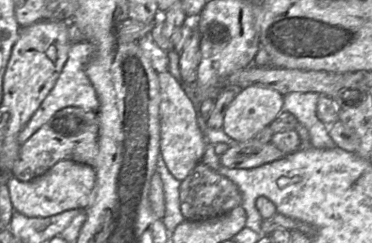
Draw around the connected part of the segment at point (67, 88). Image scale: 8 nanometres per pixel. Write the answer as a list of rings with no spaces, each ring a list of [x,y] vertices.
[[[76,41],[72,43],[68,51],[68,58],[53,88],[41,102],[30,120],[19,132],[18,142],[20,145],[31,137],[41,126],[48,122],[57,111],[63,108],[73,106],[82,108],[86,111],[98,111],[100,106],[99,99],[92,83],[86,75],[86,67],[94,56],[94,53],[95,48],[89,42]]]

